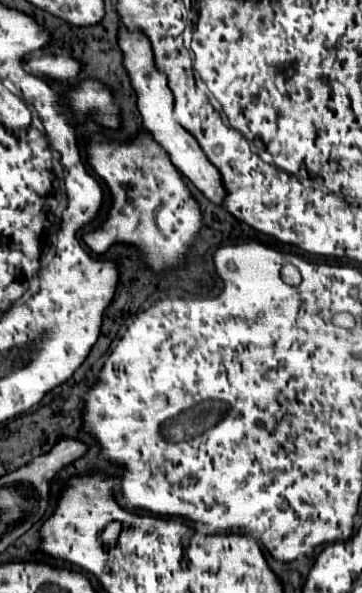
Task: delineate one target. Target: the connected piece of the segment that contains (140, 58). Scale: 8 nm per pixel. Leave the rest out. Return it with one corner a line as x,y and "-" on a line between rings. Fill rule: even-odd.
123,22
119,26
119,36
117,36
119,48
123,52
123,68
127,70
131,84
137,92
137,108
141,112
143,118
143,126
153,134
153,138
169,152
171,162
183,172
183,176
195,184
207,200
211,200
213,204
221,206
223,204
223,196
227,194
219,176
219,170
209,164
207,156
201,152
199,142
195,140
195,136
191,136
173,116
173,96
171,96
171,88
167,88
167,76
163,76
163,72
159,72
155,68
155,56
151,56
151,44
147,44
147,36
143,36
143,32
127,32
127,28
123,28

